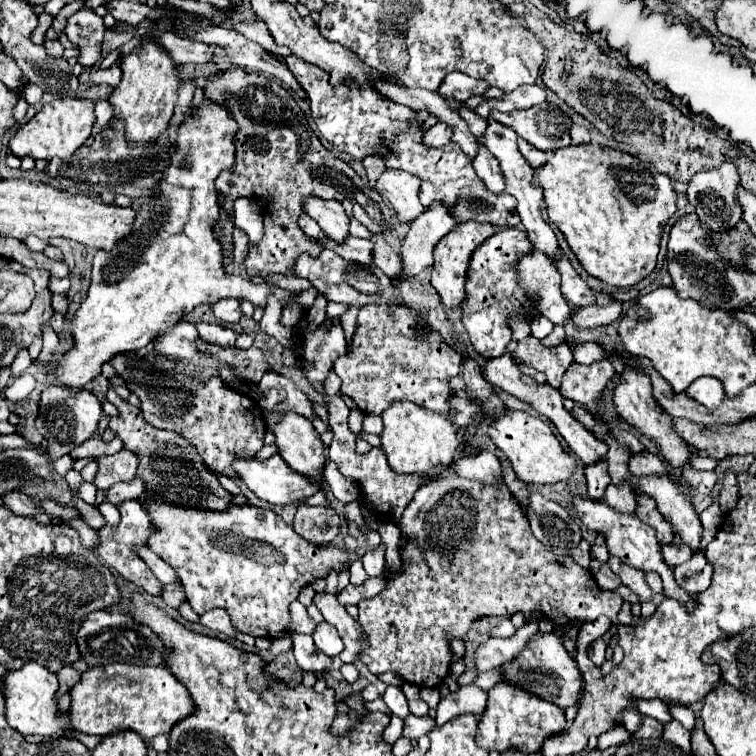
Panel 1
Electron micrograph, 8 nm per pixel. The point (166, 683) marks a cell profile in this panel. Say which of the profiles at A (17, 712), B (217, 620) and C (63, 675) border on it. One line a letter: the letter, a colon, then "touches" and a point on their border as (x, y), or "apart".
A: touches (69, 719)
B: apart
C: touches (76, 683)

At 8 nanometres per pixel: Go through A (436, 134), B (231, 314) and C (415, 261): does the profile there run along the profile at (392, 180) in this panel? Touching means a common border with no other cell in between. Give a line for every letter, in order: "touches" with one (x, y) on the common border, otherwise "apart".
A: apart
B: apart
C: touches (418, 215)

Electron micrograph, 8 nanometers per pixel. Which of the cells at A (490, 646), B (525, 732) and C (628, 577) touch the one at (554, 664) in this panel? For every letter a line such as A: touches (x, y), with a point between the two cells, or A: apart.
A: touches (520, 651)
B: touches (533, 694)
C: apart

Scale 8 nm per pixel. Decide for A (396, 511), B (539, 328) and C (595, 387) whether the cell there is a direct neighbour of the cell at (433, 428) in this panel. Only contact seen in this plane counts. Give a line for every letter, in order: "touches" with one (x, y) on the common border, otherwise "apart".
A: touches (396, 471)
B: apart
C: apart

